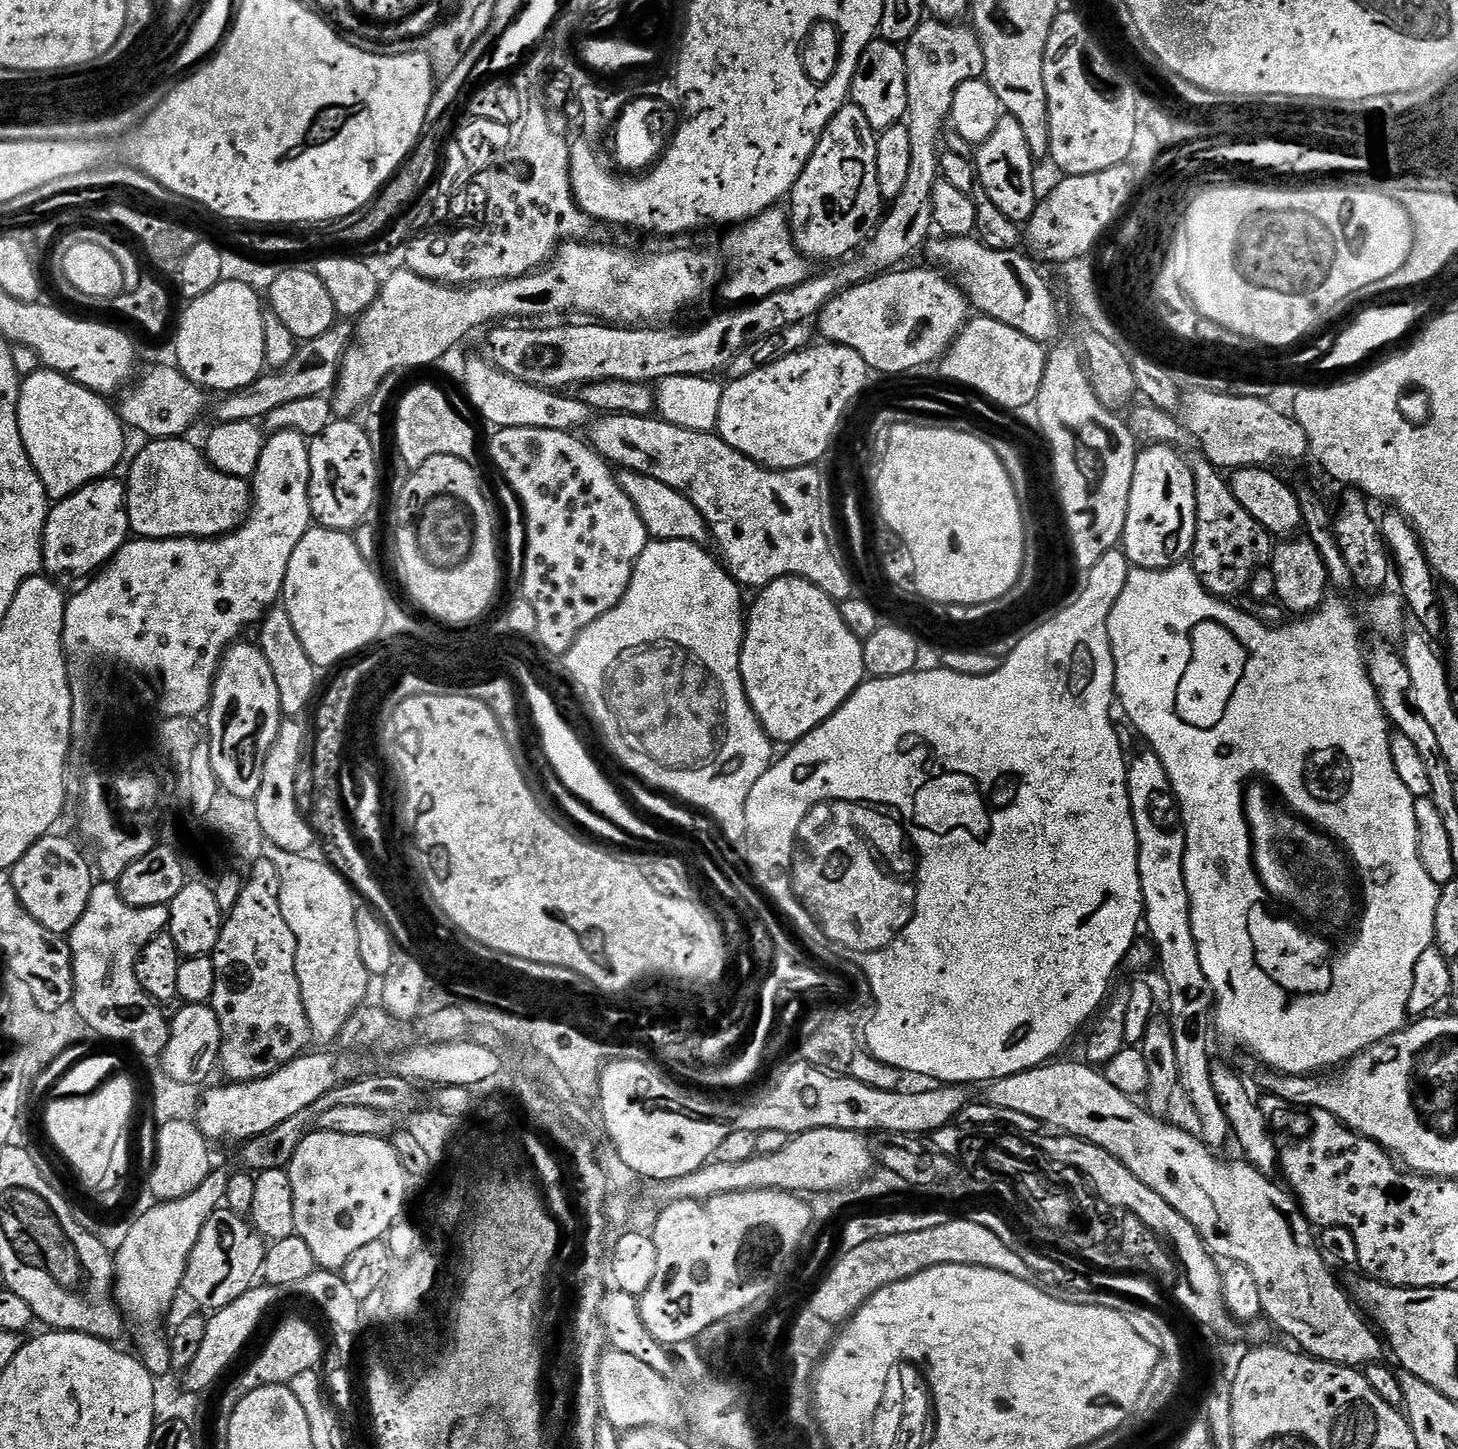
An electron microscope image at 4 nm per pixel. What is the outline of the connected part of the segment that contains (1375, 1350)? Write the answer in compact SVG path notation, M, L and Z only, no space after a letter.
M1063 1060L993 1080L985 1087L988 1089L985 1090L983 1099L994 1106L1002 1106L1002 1110L1026 1114L1042 1126L1048 1127L1049 1124L1052 1127L1049 1129L1057 1133L1077 1136L1094 1146L1102 1146L1106 1154L1114 1154L1114 1158L1118 1158L1118 1162L1122 1162L1122 1166L1126 1166L1126 1170L1130 1170L1134 1178L1146 1182L1146 1186L1150 1186L1154 1194L1162 1194L1162 1198L1166 1198L1166 1202L1170 1202L1170 1206L1174 1206L1174 1210L1178 1210L1178 1214L1182 1214L1182 1218L1186 1218L1186 1222L1190 1222L1190 1226L1198 1230L1213 1257L1246 1266L1246 1270L1254 1274L1254 1279L1258 1282L1258 1295L1262 1297L1263 1315L1266 1320L1268 1316L1269 1322L1278 1331L1285 1332L1297 1349L1328 1364L1346 1364L1357 1370L1381 1363L1385 1359L1383 1356L1384 1352L1386 1356L1386 1348L1381 1337L1358 1311L1349 1293L1345 1289L1343 1292L1336 1285L1331 1272L1333 1269L1318 1247L1313 1225L1304 1215L1299 1203L1287 1191L1284 1193L1272 1176L1264 1176L1247 1162L1223 1164L1214 1157L1217 1155L1214 1155L1213 1149L1199 1135L1192 1133L1191 1136L1190 1133L1167 1124L1167 1119L1153 1116L1147 1107L1140 1105L1139 1108L1135 1104L1137 1101L1118 1090L1118 1086L1103 1071L1087 1062L1071 1064L1070 1061Z

